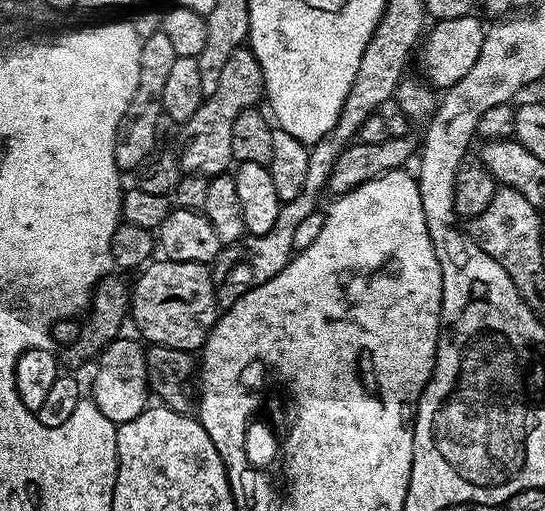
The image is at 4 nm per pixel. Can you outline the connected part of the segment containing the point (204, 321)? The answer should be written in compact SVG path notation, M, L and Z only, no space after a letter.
M154 259L140 269L141 277L131 288L131 324L138 328L140 339L150 345L173 347L196 353L217 325L219 305L210 265L199 262L175 262Z

